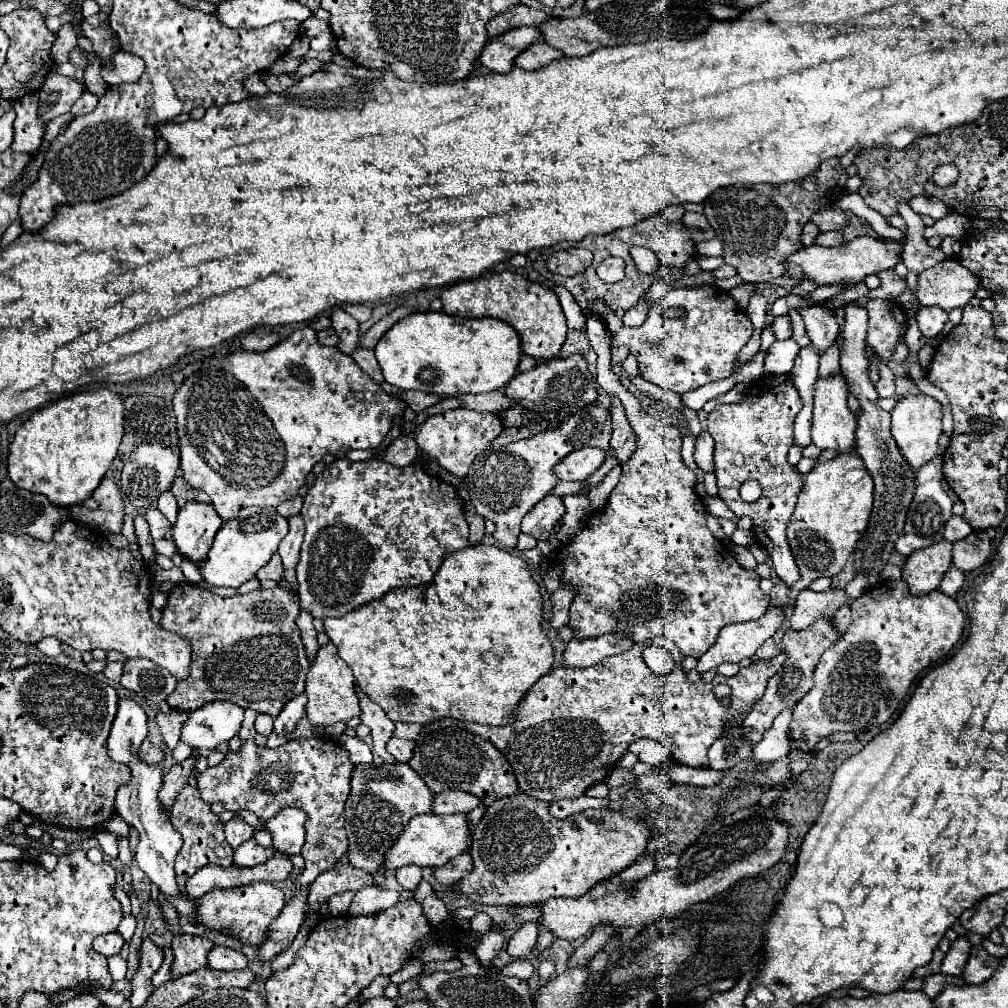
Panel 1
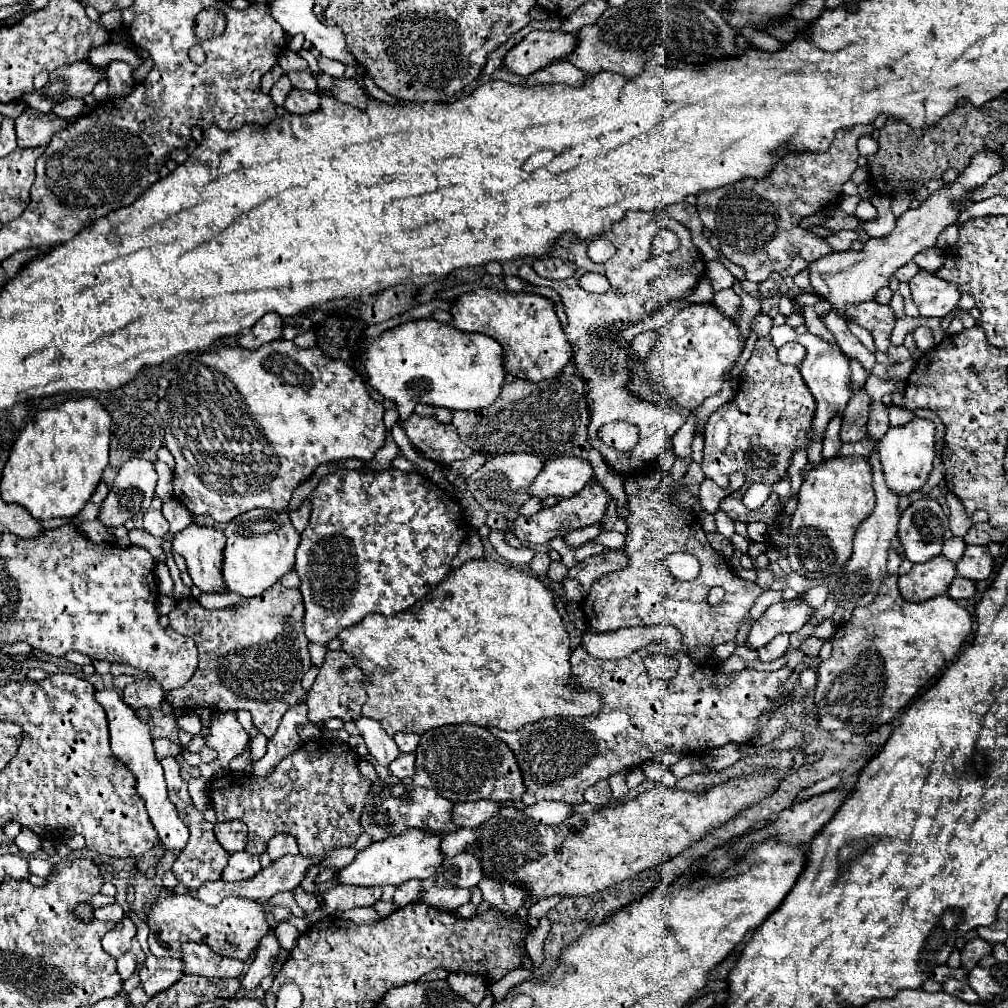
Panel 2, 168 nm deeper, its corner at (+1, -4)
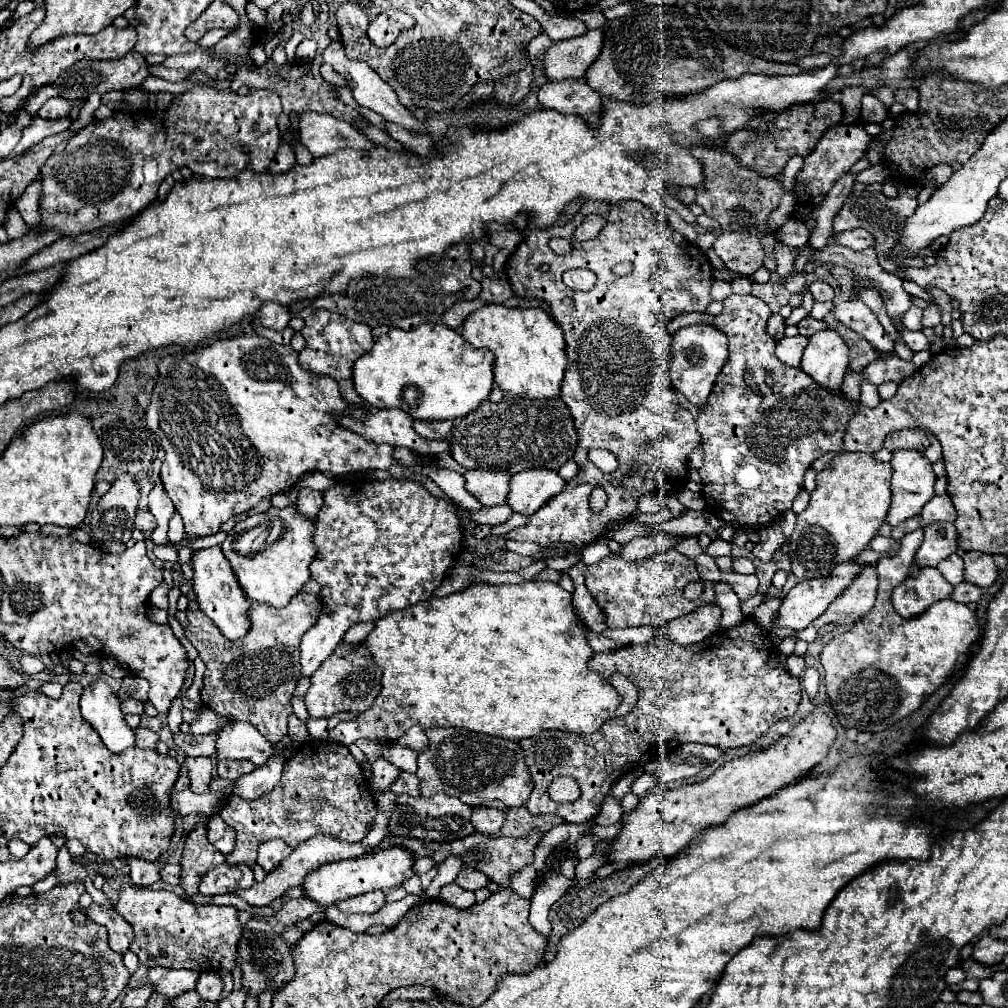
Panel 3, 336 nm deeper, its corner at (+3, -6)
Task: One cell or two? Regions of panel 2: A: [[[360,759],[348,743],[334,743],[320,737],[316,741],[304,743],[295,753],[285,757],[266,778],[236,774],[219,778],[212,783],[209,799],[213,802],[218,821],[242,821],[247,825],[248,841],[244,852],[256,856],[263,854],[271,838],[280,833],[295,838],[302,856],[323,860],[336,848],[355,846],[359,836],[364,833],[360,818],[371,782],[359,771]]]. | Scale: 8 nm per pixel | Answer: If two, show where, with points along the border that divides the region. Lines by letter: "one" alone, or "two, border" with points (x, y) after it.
A: one

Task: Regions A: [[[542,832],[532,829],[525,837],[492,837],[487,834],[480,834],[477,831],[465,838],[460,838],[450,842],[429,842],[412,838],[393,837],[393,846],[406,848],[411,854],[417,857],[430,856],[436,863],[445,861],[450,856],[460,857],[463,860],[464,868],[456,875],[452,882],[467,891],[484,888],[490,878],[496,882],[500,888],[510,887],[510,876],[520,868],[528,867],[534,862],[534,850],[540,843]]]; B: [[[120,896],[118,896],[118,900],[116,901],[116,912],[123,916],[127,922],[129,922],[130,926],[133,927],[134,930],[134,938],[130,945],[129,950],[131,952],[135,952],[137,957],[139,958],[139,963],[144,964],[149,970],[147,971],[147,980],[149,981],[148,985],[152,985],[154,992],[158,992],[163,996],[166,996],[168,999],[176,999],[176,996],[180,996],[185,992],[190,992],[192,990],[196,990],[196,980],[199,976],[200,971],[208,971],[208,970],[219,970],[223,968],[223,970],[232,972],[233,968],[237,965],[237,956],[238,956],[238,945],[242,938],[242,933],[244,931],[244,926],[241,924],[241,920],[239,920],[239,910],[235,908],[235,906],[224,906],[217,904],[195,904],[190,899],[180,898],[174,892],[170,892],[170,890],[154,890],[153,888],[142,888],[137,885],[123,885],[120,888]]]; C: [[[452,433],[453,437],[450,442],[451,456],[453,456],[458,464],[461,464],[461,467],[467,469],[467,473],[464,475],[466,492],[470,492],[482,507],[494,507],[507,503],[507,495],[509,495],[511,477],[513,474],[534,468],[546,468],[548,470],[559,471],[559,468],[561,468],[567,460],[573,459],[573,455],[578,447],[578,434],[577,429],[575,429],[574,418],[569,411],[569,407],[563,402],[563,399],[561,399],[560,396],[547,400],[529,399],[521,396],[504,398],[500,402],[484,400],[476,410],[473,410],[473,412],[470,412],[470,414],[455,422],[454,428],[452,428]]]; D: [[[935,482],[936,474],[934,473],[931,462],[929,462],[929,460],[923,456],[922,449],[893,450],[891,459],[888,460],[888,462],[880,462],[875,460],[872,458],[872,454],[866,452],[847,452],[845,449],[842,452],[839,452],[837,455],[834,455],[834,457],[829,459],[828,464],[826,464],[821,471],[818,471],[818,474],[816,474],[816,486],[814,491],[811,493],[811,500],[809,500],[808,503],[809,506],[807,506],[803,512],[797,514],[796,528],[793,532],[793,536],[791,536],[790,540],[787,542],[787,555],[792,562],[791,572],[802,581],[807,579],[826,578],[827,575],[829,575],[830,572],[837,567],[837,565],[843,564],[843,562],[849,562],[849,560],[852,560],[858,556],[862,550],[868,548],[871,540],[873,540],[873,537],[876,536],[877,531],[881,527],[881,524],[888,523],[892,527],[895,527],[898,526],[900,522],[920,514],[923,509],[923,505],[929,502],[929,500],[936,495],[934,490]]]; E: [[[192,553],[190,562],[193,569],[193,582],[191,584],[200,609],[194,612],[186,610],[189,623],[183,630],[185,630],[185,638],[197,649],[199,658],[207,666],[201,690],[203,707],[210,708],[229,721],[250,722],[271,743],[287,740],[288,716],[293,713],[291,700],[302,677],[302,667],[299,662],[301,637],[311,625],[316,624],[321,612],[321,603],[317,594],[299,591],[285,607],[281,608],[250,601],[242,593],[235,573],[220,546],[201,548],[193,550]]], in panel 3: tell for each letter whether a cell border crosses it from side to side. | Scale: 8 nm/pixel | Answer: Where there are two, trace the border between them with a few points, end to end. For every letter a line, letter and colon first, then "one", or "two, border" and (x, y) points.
A: two, border (464, 868), (467, 866), (477, 869), (488, 878)
B: two, border (149, 969), (156, 966), (180, 967), (199, 972)
C: two, border (467, 470), (472, 468), (506, 470), (512, 474)
D: two, border (888, 462), (891, 468), (889, 480), (891, 495), (889, 507), (885, 515), (886, 522)
E: two, border (252, 601), (246, 613), (249, 623), (248, 629), (236, 639), (226, 638), (200, 608)

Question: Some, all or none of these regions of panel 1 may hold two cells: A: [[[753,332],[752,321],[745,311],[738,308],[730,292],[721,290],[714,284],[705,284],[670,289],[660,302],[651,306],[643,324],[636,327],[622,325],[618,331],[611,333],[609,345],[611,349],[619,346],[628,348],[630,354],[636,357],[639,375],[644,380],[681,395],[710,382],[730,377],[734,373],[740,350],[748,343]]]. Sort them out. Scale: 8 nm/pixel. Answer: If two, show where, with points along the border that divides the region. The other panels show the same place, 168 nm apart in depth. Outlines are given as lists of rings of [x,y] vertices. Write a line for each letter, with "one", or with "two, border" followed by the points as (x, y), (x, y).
A: one

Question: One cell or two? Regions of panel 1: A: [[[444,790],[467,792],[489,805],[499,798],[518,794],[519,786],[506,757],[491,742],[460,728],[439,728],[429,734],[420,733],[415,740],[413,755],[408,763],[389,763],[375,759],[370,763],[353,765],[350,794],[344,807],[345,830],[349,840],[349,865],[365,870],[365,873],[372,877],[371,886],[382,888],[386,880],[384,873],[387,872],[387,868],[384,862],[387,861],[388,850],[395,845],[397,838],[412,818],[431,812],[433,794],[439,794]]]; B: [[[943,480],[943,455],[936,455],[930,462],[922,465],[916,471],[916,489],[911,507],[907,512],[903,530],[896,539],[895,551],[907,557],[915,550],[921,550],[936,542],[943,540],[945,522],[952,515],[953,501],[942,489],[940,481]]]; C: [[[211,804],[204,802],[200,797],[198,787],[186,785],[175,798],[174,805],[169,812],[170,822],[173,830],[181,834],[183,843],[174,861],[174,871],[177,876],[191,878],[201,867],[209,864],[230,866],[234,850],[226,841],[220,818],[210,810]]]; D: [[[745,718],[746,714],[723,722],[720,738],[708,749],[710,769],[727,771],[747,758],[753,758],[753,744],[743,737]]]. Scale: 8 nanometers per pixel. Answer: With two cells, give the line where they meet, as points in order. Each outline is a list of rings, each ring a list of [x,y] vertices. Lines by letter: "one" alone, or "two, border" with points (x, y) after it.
A: two, border (406, 763), (421, 777), (425, 785), (433, 793)
B: one
C: one
D: one

